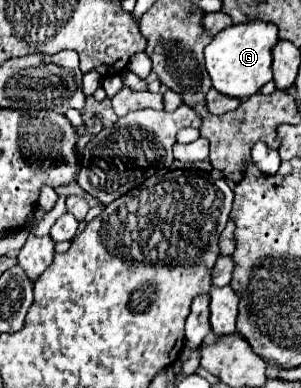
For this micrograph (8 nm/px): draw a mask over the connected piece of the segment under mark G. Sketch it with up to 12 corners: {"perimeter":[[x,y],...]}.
{"perimeter":[[261,19],[205,47],[219,93],[249,99],[273,81],[279,27]]}

